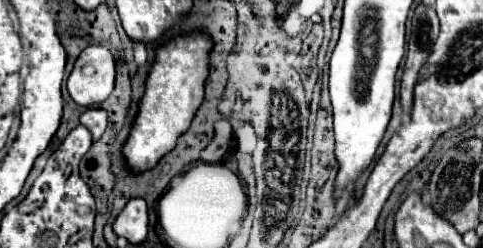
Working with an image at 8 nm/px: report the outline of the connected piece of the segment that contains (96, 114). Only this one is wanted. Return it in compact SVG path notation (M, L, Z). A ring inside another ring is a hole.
M88 108L88 110L80 116L80 124L84 124L84 126L92 132L94 140L98 140L98 138L104 134L106 126L108 126L108 114L106 114L106 110L102 110L102 108Z

